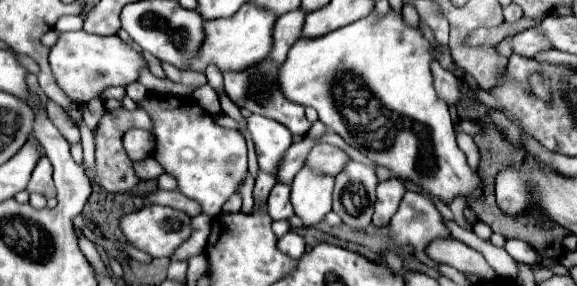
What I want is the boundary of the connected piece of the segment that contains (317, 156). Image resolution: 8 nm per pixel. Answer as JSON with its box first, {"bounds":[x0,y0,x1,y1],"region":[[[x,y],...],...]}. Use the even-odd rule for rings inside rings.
{"bounds":[303,144,349,176],"region":[[[315,144],[303,166],[313,170],[315,174],[321,172],[321,174],[335,176],[337,172],[341,172],[345,160],[349,160],[349,156],[345,152],[341,152],[339,148],[335,148],[331,144]]]}

